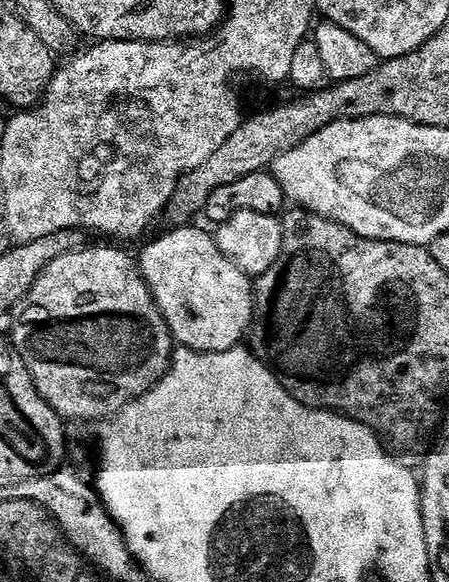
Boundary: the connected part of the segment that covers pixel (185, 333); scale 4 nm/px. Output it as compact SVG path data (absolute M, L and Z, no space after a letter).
M177 225L166 235L158 237L154 243L149 243L142 249L139 254L139 266L141 275L145 278L145 283L149 286L149 291L153 295L153 299L157 303L157 308L161 311L161 316L165 319L165 324L169 326L169 332L173 335L174 344L189 347L192 351L230 351L232 347L238 346L242 342L241 338L250 334L253 326L253 309L255 306L255 287L251 282L250 276L245 275L238 269L228 257L223 254L217 247L216 238L212 234L209 235L205 231L200 231L197 227L189 227L193 225Z

